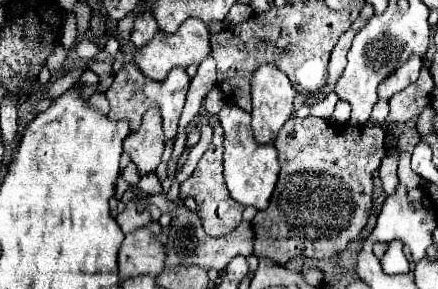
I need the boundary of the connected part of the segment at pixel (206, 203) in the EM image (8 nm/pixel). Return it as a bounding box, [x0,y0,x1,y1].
[180,125,244,237]

